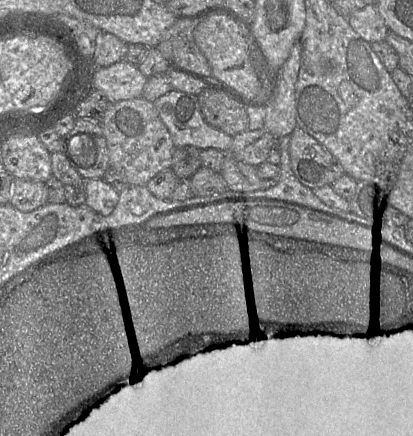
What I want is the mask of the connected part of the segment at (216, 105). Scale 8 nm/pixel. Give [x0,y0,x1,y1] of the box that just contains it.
[198,89,248,136]

